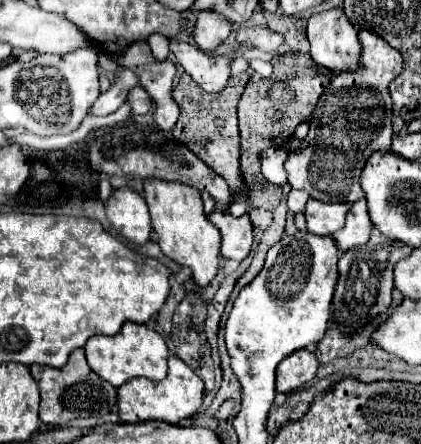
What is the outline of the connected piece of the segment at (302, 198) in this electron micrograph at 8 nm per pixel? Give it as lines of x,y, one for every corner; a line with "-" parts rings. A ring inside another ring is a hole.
291,190
289,196
287,196
287,204
289,204
289,210
293,214
299,214
305,210
305,204
309,200
309,194
303,192
303,190

